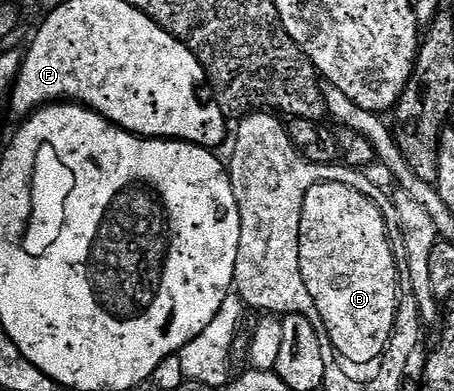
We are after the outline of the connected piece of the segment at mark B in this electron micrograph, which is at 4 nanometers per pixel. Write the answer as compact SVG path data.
M343 183L316 184L315 187L311 187L311 190L305 193L303 211L300 217L299 237L299 265L300 274L303 275L303 283L306 284L311 299L315 301L316 310L319 311L324 327L328 331L328 337L331 339L334 349L339 351L342 362L349 364L350 361L353 365L369 365L372 361L380 362L384 358L385 349L389 345L389 336L393 334L393 324L397 318L399 290L397 288L397 264L393 258L393 248L389 245L387 239L385 217L379 211L379 207L375 207L375 203L371 203L371 199L367 199L367 195L355 191L349 185Z

